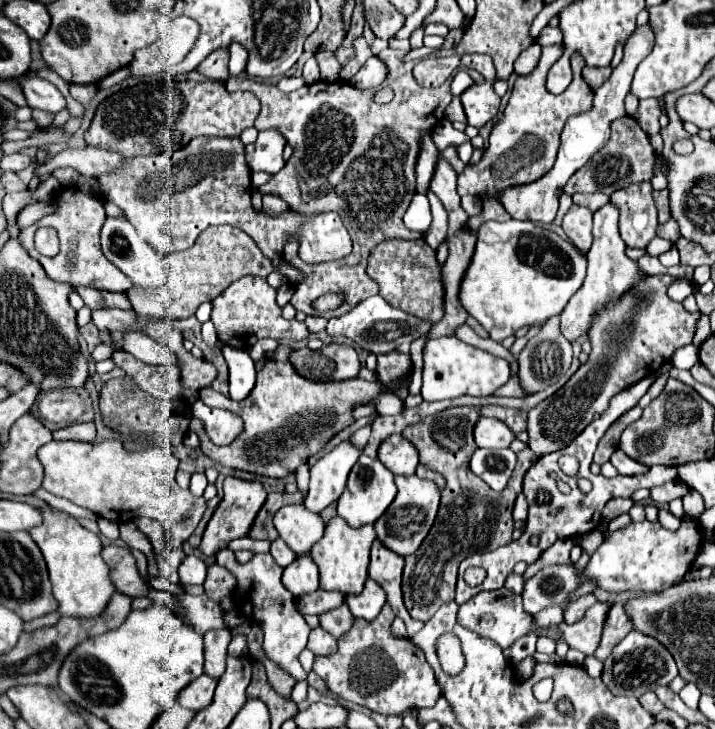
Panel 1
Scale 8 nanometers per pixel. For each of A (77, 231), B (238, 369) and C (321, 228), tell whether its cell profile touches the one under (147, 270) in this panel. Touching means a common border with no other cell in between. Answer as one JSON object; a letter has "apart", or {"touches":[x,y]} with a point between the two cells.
{"A":{"touches":[109,259]},"B":"apart","C":{"touches":[132,224]}}

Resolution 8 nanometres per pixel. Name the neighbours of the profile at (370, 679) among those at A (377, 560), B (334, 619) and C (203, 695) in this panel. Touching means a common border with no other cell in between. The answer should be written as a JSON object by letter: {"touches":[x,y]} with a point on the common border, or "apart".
{"A":{"touches":[391,608]},"B":{"touches":[348,630]},"C":"apart"}

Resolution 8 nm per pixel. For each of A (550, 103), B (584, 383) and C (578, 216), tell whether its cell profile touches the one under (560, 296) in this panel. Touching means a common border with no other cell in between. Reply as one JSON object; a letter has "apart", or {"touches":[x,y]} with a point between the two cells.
{"A":{"touches":[493,220]},"B":"apart","C":{"touches":[576,246]}}

